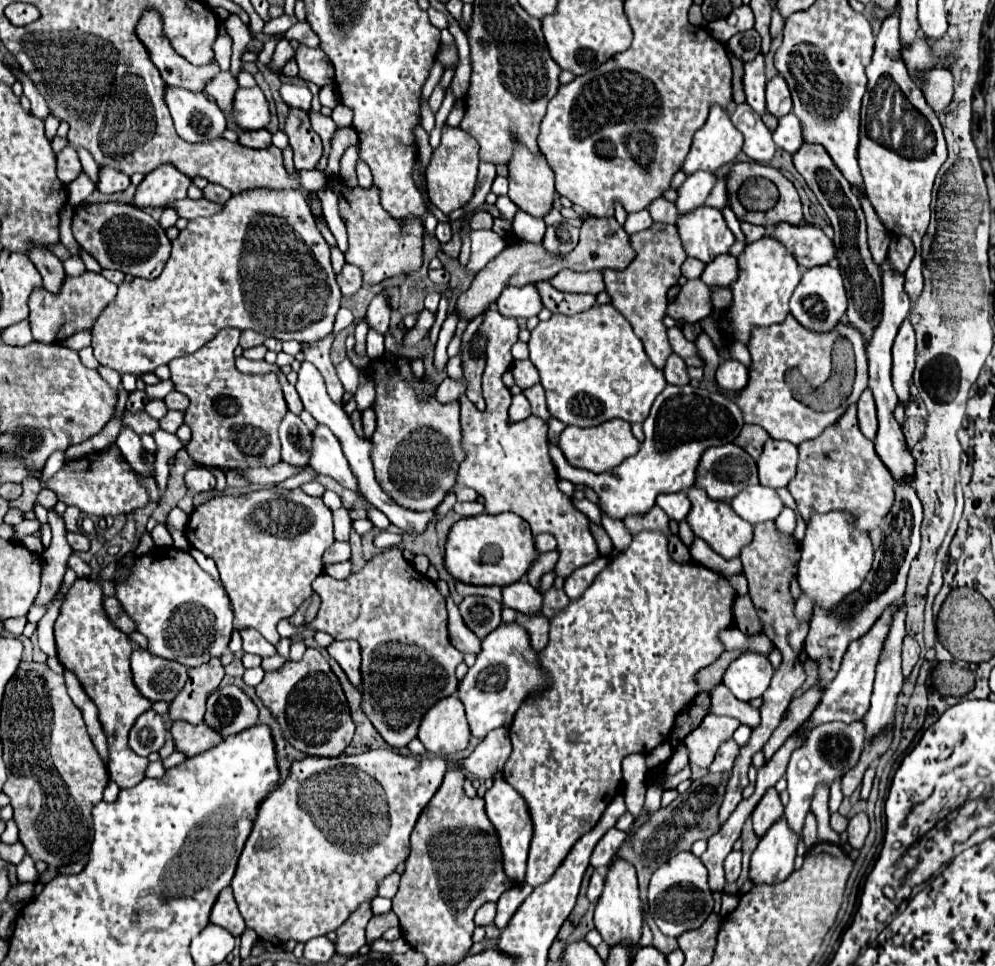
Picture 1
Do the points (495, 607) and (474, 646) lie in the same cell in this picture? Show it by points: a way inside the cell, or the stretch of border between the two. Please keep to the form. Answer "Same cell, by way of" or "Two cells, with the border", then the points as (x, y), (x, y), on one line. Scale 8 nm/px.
Two cells, with the border (458, 606), (461, 616), (463, 617), (464, 623), (469, 627), (469, 630), (472, 630), (482, 641)

